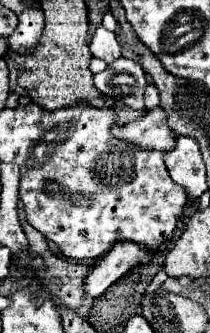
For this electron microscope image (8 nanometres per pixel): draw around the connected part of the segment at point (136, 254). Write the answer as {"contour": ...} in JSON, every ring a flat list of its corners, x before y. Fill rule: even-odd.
{"contour":[[115,245,115,249,109,249,107,255,95,265,91,275,85,281,85,293,91,297,99,297,111,287,117,279,121,279,129,269,149,263,153,251,143,249,141,245]]}

